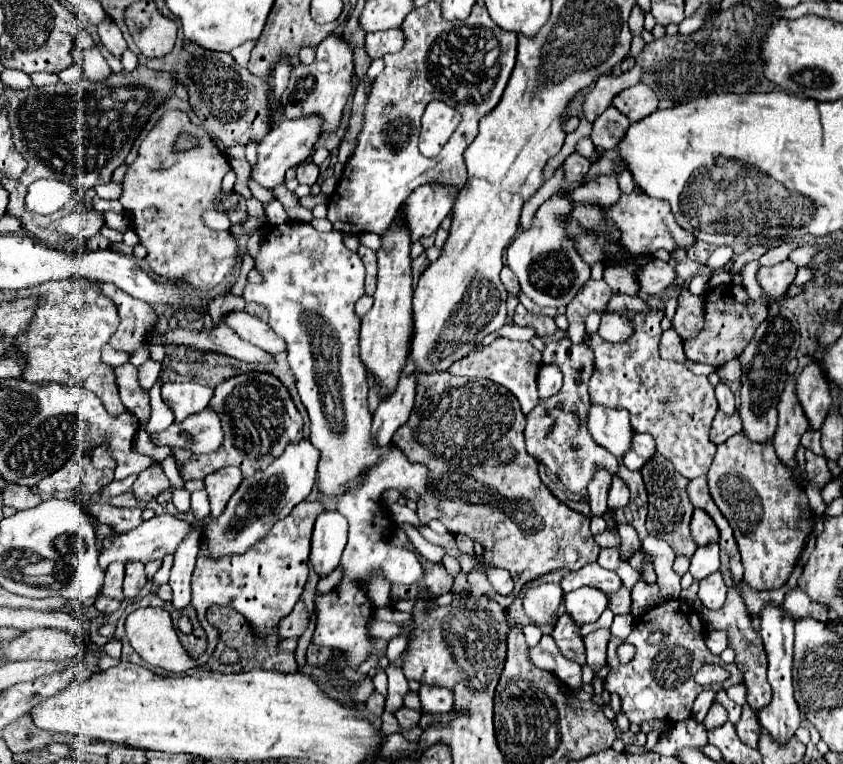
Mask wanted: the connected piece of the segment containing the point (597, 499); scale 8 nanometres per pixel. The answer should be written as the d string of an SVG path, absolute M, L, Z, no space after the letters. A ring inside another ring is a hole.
M599 470L595 476L597 478L593 478L589 488L587 488L591 516L603 516L603 512L607 510L607 490L611 484L611 474L607 474L605 470Z

